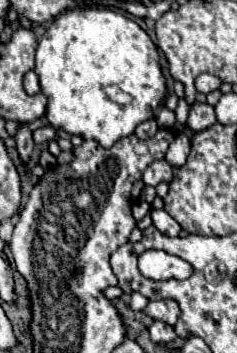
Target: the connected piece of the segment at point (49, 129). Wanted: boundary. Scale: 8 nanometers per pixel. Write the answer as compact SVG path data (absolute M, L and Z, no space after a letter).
M53 125L44 126L33 133L34 142L37 145L51 141L51 139L55 139L55 137L57 137L57 129L55 129Z

